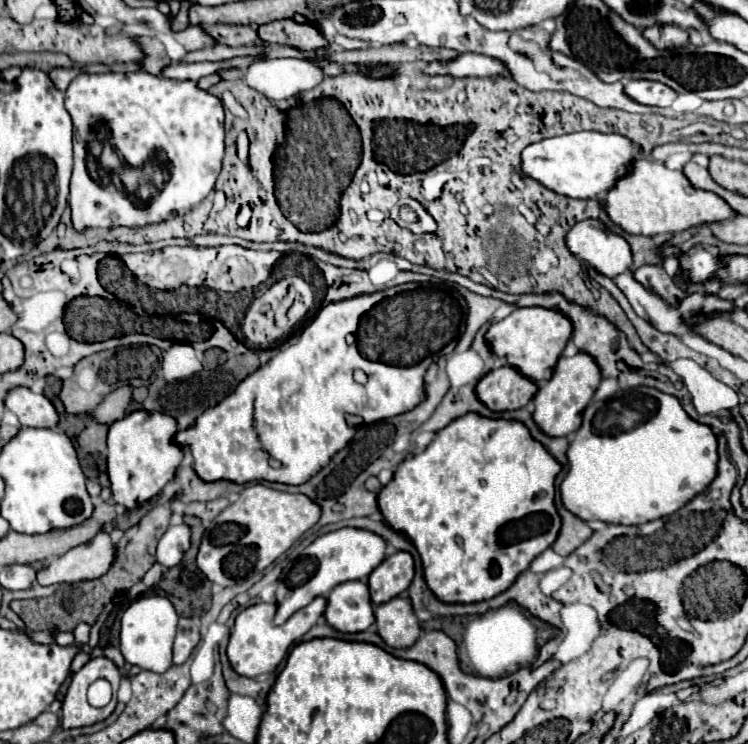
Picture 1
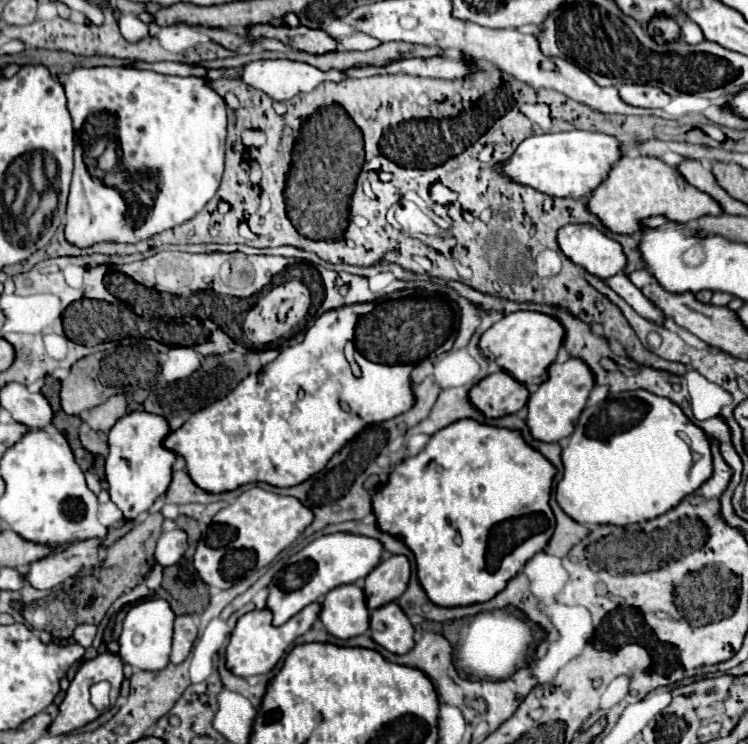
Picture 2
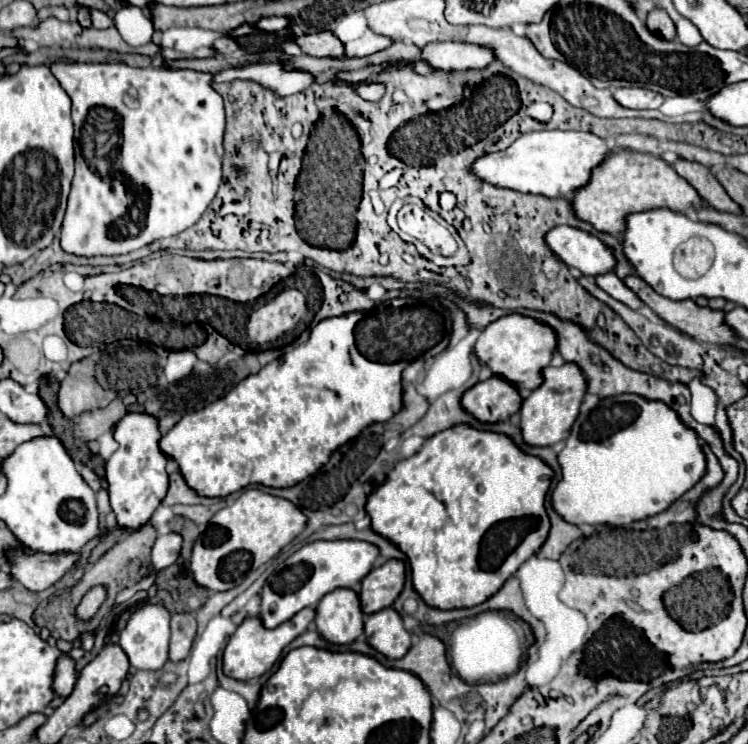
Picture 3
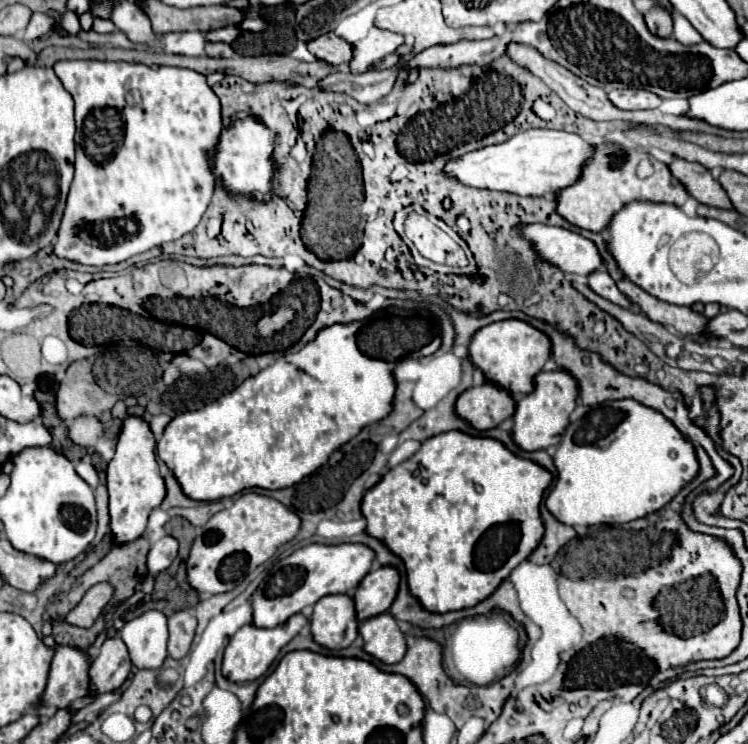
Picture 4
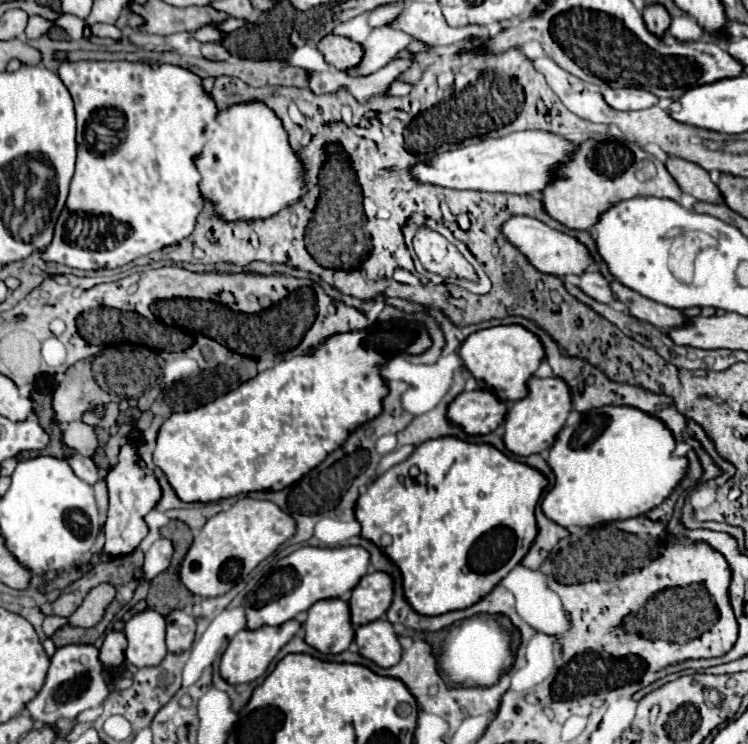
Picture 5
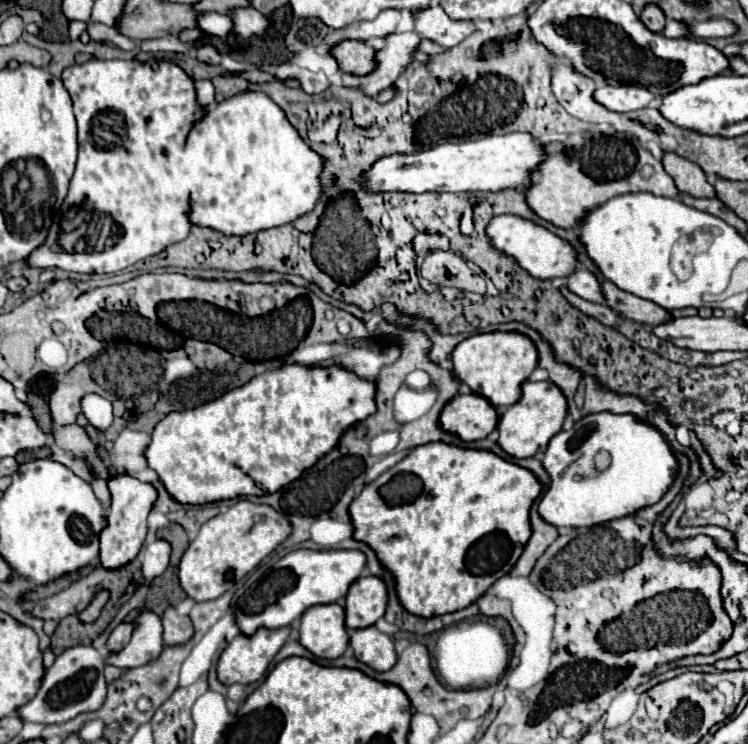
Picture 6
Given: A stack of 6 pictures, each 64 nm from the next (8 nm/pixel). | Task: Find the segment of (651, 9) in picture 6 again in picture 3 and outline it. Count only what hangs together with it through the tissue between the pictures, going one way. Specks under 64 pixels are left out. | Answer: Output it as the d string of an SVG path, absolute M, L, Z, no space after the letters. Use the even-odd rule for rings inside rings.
M654 8L650 14L648 14L648 30L652 34L656 34L658 38L664 38L664 40L672 40L676 36L676 26L672 22L672 18L662 10L662 8Z

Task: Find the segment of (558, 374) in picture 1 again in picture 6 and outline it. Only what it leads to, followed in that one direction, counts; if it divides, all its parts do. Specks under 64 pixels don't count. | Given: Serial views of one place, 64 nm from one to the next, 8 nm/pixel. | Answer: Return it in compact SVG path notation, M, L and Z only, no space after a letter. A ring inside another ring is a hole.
M526 380L522 384L522 398L500 416L498 444L506 454L514 458L530 458L540 452L546 452L550 438L562 430L566 414L568 414L566 396L556 384Z

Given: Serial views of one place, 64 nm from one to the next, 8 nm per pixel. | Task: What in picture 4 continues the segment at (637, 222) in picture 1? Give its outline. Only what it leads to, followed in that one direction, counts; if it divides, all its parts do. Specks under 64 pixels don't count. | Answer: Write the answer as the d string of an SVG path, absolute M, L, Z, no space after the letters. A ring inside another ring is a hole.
M596 136L592 144L596 146L594 156L586 162L582 176L576 184L564 188L558 192L558 212L564 216L568 222L592 230L592 232L602 232L610 226L610 220L618 210L622 210L628 202L642 200L642 202L666 202L682 208L682 204L690 198L688 190L684 184L680 184L670 168L650 154L644 154L636 150L630 142L608 142L612 138L608 136ZM642 160L650 160L652 164L652 174L646 178L638 176L638 166Z

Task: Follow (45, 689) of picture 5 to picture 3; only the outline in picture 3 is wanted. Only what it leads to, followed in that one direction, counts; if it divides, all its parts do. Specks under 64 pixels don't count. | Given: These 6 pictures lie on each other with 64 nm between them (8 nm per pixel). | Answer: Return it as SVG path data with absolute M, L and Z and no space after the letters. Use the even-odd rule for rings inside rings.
M64 654L56 664L56 674L54 674L54 690L56 690L56 694L66 698L74 688L76 676L78 676L78 672L74 670L74 660L68 654Z

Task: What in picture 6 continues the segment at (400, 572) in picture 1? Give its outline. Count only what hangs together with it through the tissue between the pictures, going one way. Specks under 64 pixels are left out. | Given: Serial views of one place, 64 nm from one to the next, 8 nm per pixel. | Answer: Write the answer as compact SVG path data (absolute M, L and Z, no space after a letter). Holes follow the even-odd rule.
M362 576L358 578L346 596L346 626L350 630L376 624L384 616L388 604L388 590L382 578Z

